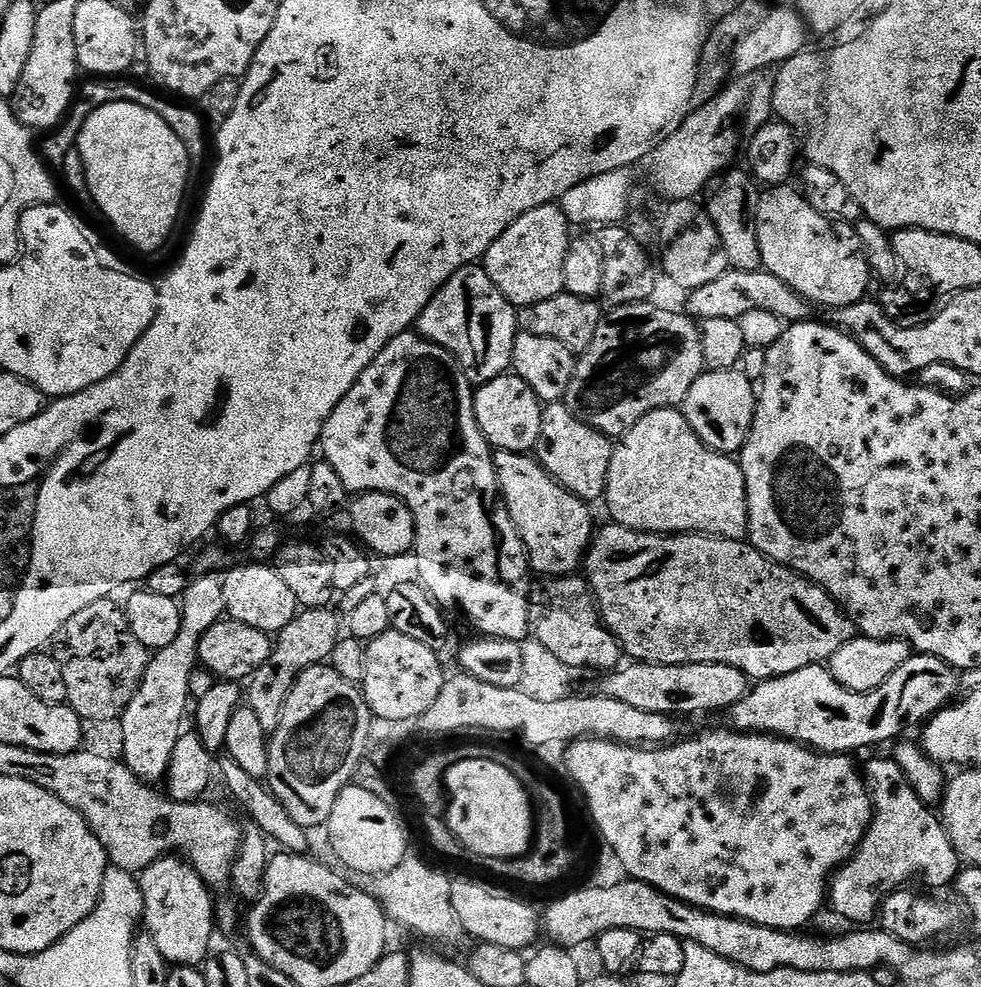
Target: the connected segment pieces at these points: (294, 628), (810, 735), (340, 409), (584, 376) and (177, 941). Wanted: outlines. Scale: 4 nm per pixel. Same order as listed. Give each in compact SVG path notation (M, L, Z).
M331 607L297 611L294 622L290 622L290 626L286 626L275 637L270 658L247 681L246 704L254 710L254 714L258 714L258 723L264 732L271 734L278 730L286 698L290 698L290 690L294 690L296 679L315 664L331 661L334 646L342 638L341 617L332 611Z
M913 654L878 690L851 692L832 677L832 671L824 664L802 666L794 674L782 674L778 678L762 680L751 685L750 690L726 712L727 723L737 732L763 732L766 736L780 736L825 754L856 754L859 748L872 748L875 744L895 741L911 724L923 725L943 708L949 707L957 699L956 687L960 680L957 669L951 668L933 656Z
M415 331L404 332L398 338L391 340L370 362L370 366L358 378L358 382L348 391L346 398L334 406L334 414L326 418L326 426L320 435L318 445L323 459L334 466L335 472L342 477L342 482L348 487L349 493L359 494L362 492L389 492L397 496L414 514L414 526L416 527L416 572L419 583L432 595L437 604L446 607L456 606L460 608L474 622L475 626L485 637L500 640L525 641L529 637L531 620L529 618L529 606L531 604L531 585L528 584L530 577L530 565L528 552L524 548L522 538L514 526L514 522L508 513L508 507L504 504L504 498L500 495L500 483L496 477L496 462L494 449L488 439L478 427L478 418L474 414L474 385L464 373L464 368L459 360L455 360L442 346L438 346Z
M656 302L627 304L605 311L598 326L598 334L594 334L594 342L590 342L585 352L579 353L574 378L563 403L579 420L609 438L624 436L654 410L680 408L686 394L690 394L690 386L694 386L696 379L706 370L700 324L683 311L680 312L659 308Z
M173 854L156 860L149 868L144 869L138 876L142 898L144 899L143 927L154 938L162 958L166 958L169 965L181 968L194 968L203 965L210 955L208 947L212 944L212 932L217 931L216 909L209 885L192 868L187 859Z

